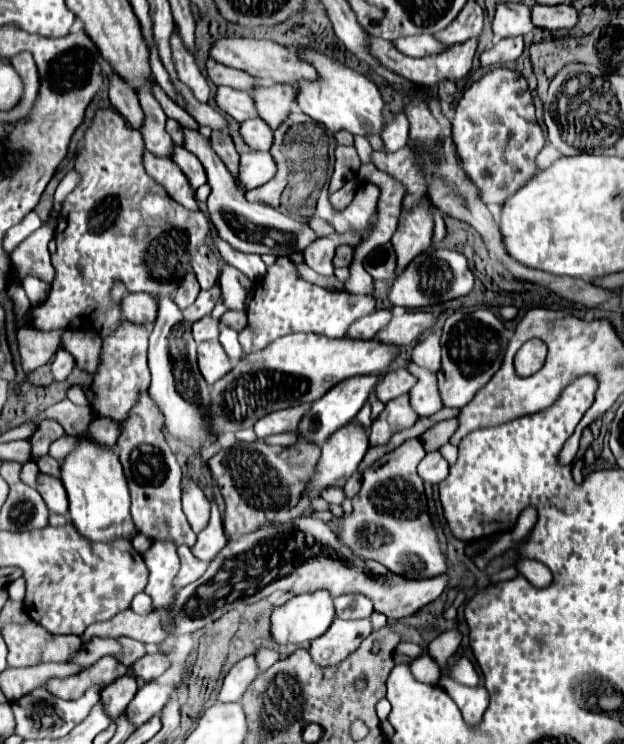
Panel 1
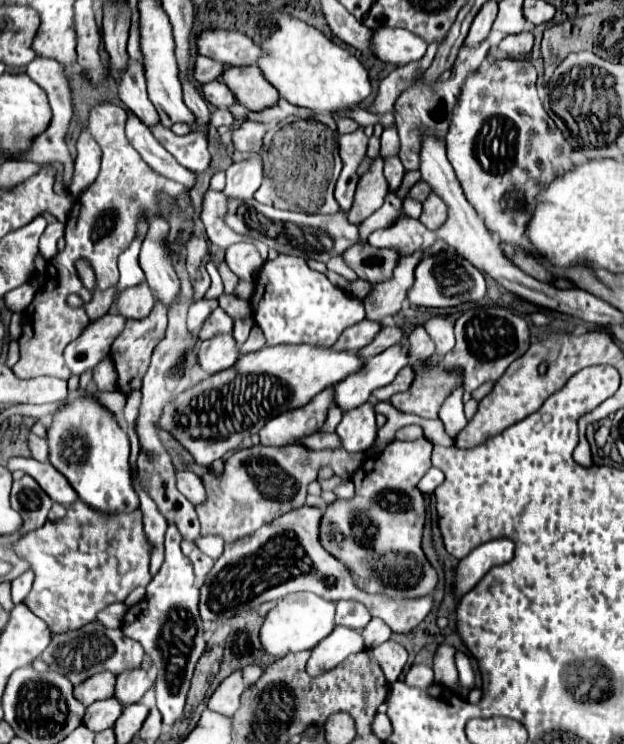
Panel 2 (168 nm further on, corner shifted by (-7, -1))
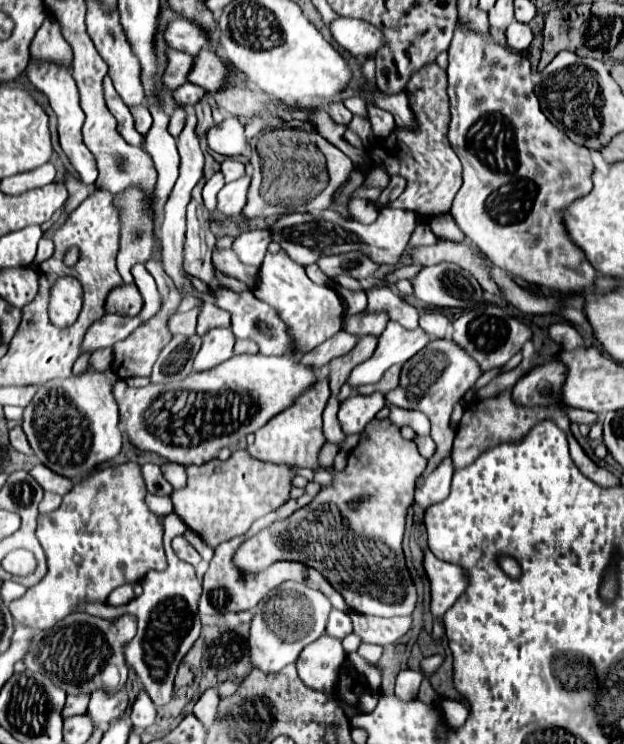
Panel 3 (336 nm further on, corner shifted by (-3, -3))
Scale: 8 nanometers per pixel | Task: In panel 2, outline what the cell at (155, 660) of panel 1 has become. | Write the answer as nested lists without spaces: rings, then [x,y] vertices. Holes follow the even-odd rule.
[[[139,668],[139,670],[127,670],[127,674],[119,674],[115,682],[115,692],[113,698],[117,698],[123,708],[129,704],[135,704],[143,698],[143,694],[153,686],[153,680],[149,674]]]

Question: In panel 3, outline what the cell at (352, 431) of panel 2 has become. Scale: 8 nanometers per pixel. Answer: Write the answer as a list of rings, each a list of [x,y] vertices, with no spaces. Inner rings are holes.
[[[379,392],[369,394],[369,396],[353,394],[347,400],[343,400],[337,414],[343,434],[345,436],[363,434],[365,426],[371,422],[371,418],[375,418],[375,414],[383,406],[385,406],[385,396],[381,396]]]

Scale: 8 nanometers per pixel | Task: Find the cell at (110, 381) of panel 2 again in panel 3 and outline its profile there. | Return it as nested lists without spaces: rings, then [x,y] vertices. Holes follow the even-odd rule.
[[[287,352],[283,356],[241,354],[219,368],[193,372],[183,382],[129,388],[123,380],[113,384],[121,422],[131,442],[145,452],[155,452],[181,466],[199,466],[213,460],[221,448],[239,444],[273,416],[287,410],[317,382],[317,370],[301,364]]]

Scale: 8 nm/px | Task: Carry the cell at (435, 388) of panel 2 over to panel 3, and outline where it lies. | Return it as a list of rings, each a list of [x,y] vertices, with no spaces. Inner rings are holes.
[[[431,340],[431,344],[427,344],[427,348],[423,348],[423,352],[417,352],[411,360],[407,360],[407,364],[401,370],[399,386],[385,396],[387,402],[391,402],[393,406],[399,406],[405,410],[419,410],[419,412],[427,414],[431,420],[437,452],[429,460],[427,470],[419,478],[419,484],[439,464],[439,460],[443,460],[443,456],[447,456],[451,452],[455,434],[449,428],[449,416],[453,412],[453,404],[465,396],[465,392],[475,384],[475,380],[479,376],[481,376],[479,366],[459,346],[455,346],[451,340]]]

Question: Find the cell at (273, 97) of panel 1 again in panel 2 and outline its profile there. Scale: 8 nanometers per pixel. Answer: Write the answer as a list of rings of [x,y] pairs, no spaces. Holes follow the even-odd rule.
[[[227,66],[221,80],[231,88],[237,102],[249,110],[263,110],[279,100],[279,92],[263,78],[257,66]]]

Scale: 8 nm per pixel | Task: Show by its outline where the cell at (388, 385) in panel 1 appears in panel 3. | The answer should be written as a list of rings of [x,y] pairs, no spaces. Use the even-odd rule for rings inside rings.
[[[391,366],[391,370],[379,380],[379,384],[361,386],[361,388],[359,388],[359,394],[373,394],[373,392],[387,394],[387,392],[391,392],[393,388],[399,386],[399,372],[401,372],[401,366]]]

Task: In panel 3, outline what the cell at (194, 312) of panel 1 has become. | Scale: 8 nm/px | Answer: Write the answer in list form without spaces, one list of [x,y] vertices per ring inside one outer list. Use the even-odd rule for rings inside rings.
[[[193,308],[193,310],[183,312],[183,314],[175,314],[175,316],[169,320],[169,330],[171,330],[173,334],[191,336],[191,334],[195,334],[197,316],[199,316],[199,308]]]

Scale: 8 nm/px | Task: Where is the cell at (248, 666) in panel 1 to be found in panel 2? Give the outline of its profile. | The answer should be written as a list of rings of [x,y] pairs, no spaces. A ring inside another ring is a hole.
[[[233,672],[229,678],[225,678],[217,690],[209,696],[207,708],[213,712],[219,712],[223,716],[233,716],[239,708],[239,696],[245,690],[245,682],[241,678],[241,672]]]

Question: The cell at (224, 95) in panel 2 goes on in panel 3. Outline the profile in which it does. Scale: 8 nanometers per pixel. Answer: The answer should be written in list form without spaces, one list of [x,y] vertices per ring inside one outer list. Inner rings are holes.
[[[187,82],[187,84],[183,84],[183,86],[179,86],[175,92],[175,100],[181,104],[181,106],[195,106],[199,100],[203,100],[203,96],[207,96],[207,90],[203,90],[203,88],[199,88],[197,84],[191,84],[191,82]]]

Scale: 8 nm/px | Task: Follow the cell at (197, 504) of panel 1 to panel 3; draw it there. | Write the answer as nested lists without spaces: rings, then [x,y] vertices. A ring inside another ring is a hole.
[[[163,464],[161,470],[163,470],[165,480],[167,480],[175,490],[187,486],[187,472],[185,472],[185,468],[183,468],[181,464]]]

